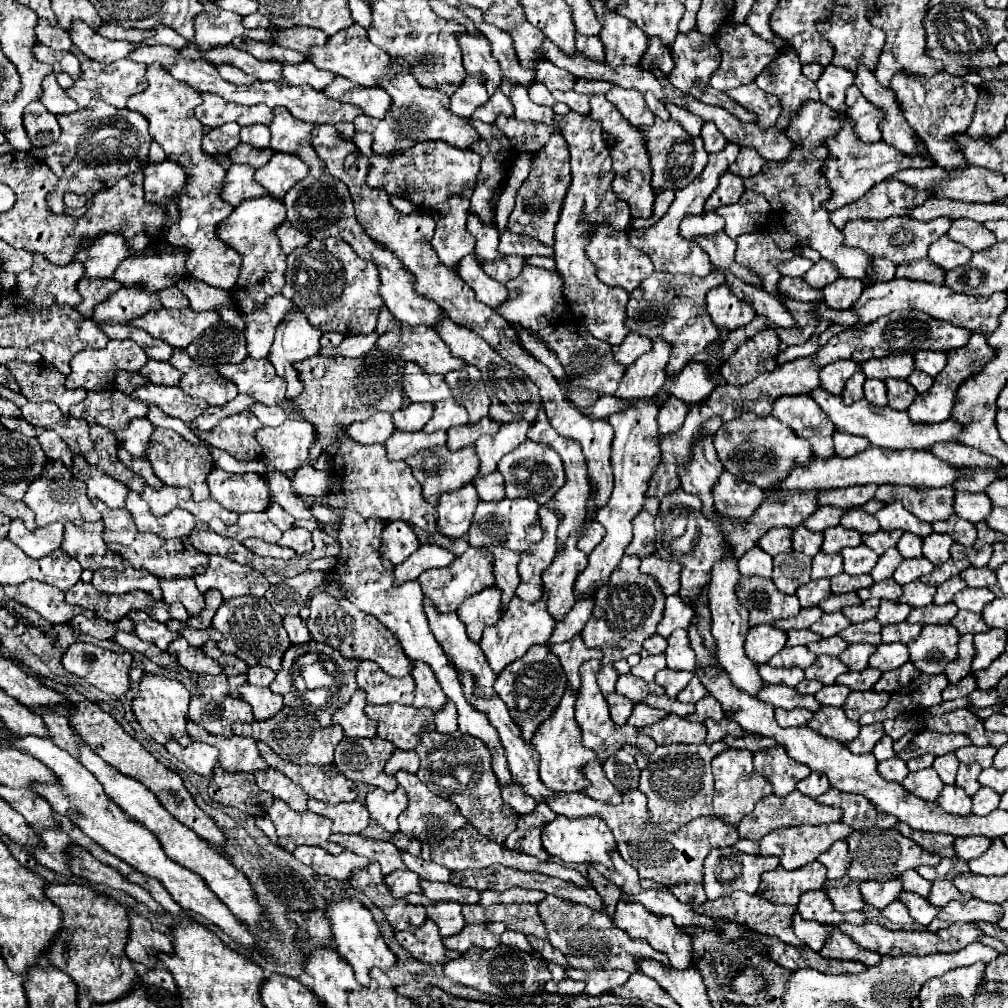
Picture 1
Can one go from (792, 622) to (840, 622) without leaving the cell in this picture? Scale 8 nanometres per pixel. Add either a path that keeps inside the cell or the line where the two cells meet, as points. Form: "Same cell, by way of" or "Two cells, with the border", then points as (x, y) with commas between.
Two cells, with the border (810, 628), (814, 623), (816, 623), (816, 621), (818, 621), (818, 619), (820, 619), (823, 613)

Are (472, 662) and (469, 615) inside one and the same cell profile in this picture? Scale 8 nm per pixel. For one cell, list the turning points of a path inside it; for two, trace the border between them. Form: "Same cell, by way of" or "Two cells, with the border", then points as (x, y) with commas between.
Two cells, with the border (457, 613), (459, 620), (465, 625), (468, 637), (470, 637), (472, 641), (478, 643)

